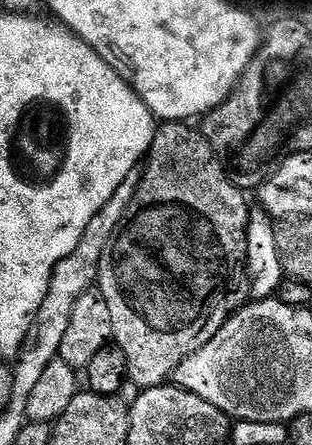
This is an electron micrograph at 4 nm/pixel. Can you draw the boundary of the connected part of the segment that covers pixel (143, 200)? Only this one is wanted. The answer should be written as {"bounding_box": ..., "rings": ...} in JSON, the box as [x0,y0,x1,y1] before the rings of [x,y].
{"bounding_box":[126,122,250,262],"rings":[[[167,122],[159,129],[155,136],[154,144],[150,149],[148,161],[145,163],[145,166],[147,166],[146,168],[144,166],[144,169],[141,171],[142,181],[138,186],[138,191],[135,193],[131,206],[127,210],[126,218],[132,218],[140,210],[140,206],[146,206],[146,204],[152,204],[152,202],[164,202],[164,200],[190,202],[198,210],[206,212],[206,216],[218,226],[220,240],[224,240],[224,246],[230,246],[232,262],[246,262],[246,234],[244,226],[249,226],[250,212],[244,212],[242,205],[245,202],[240,202],[236,192],[222,180],[223,172],[218,172],[216,166],[210,160],[212,152],[206,152],[206,150],[202,152],[198,148],[198,146],[206,146],[208,144],[202,144],[205,137],[198,128],[196,128],[196,136],[194,136],[194,129],[193,125],[186,122]]]}

